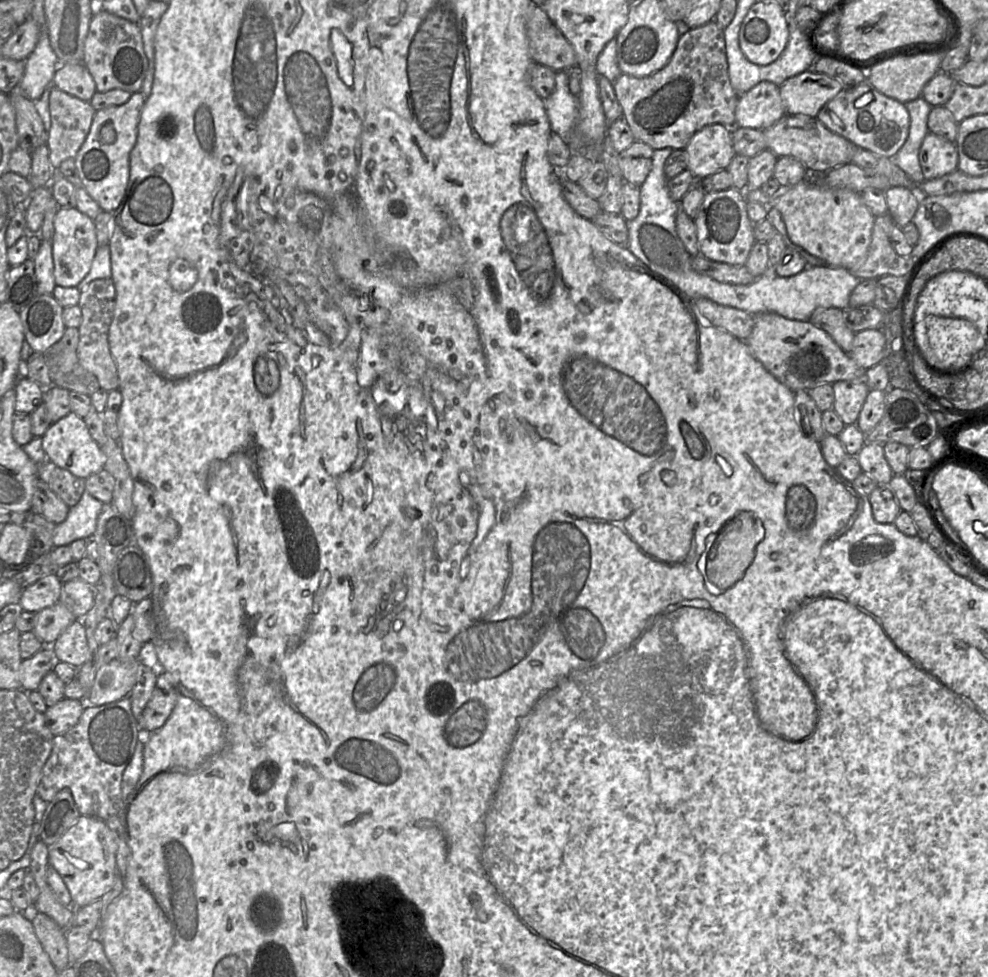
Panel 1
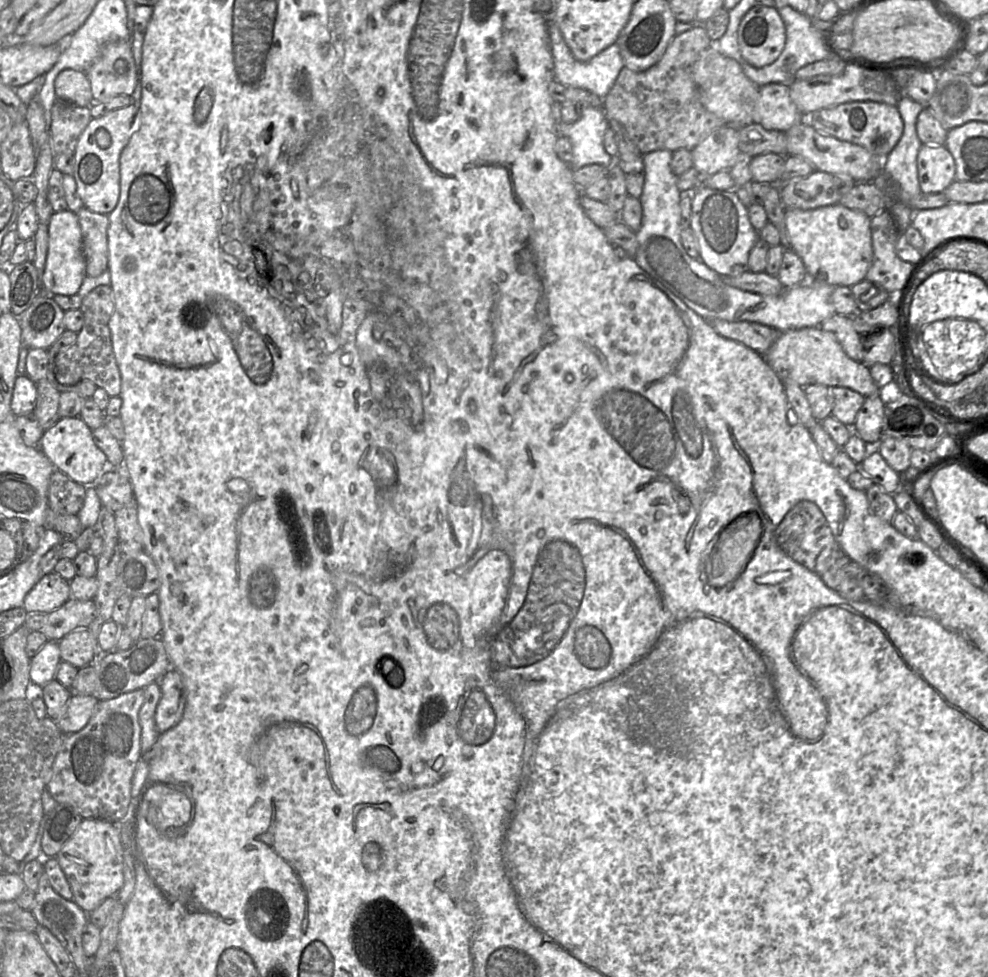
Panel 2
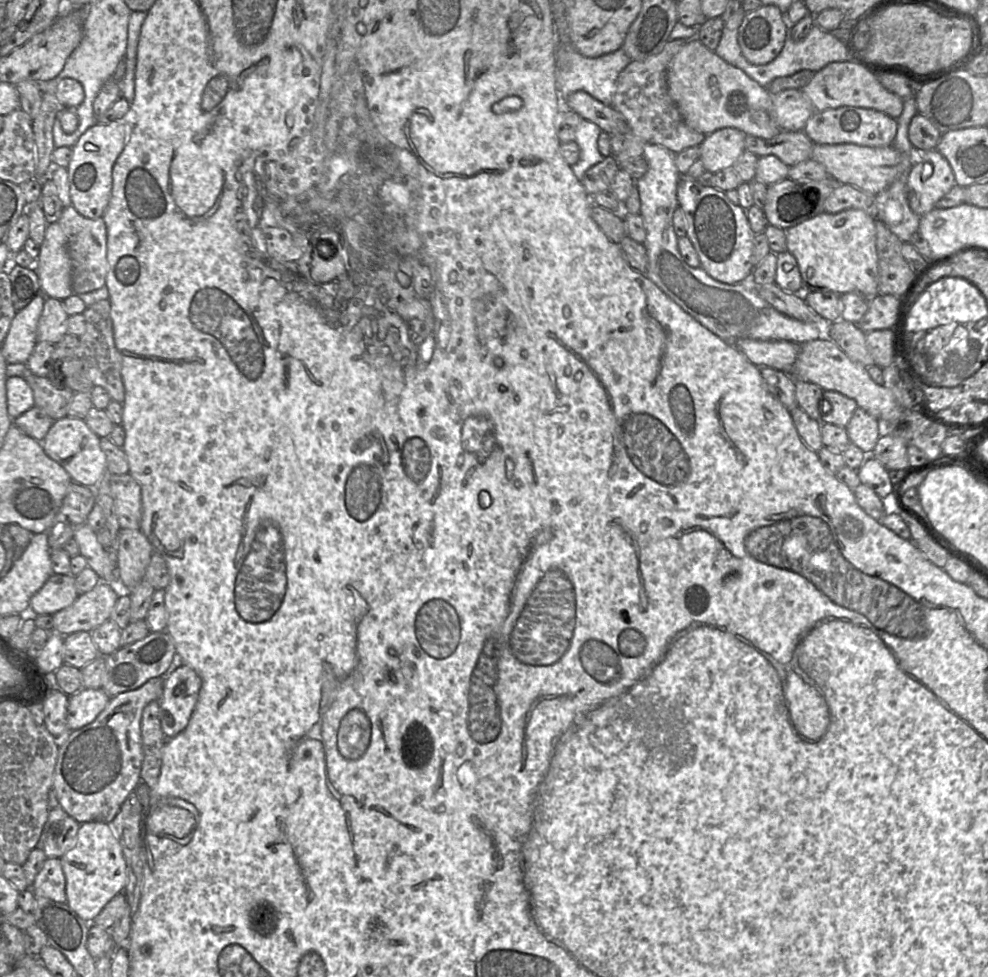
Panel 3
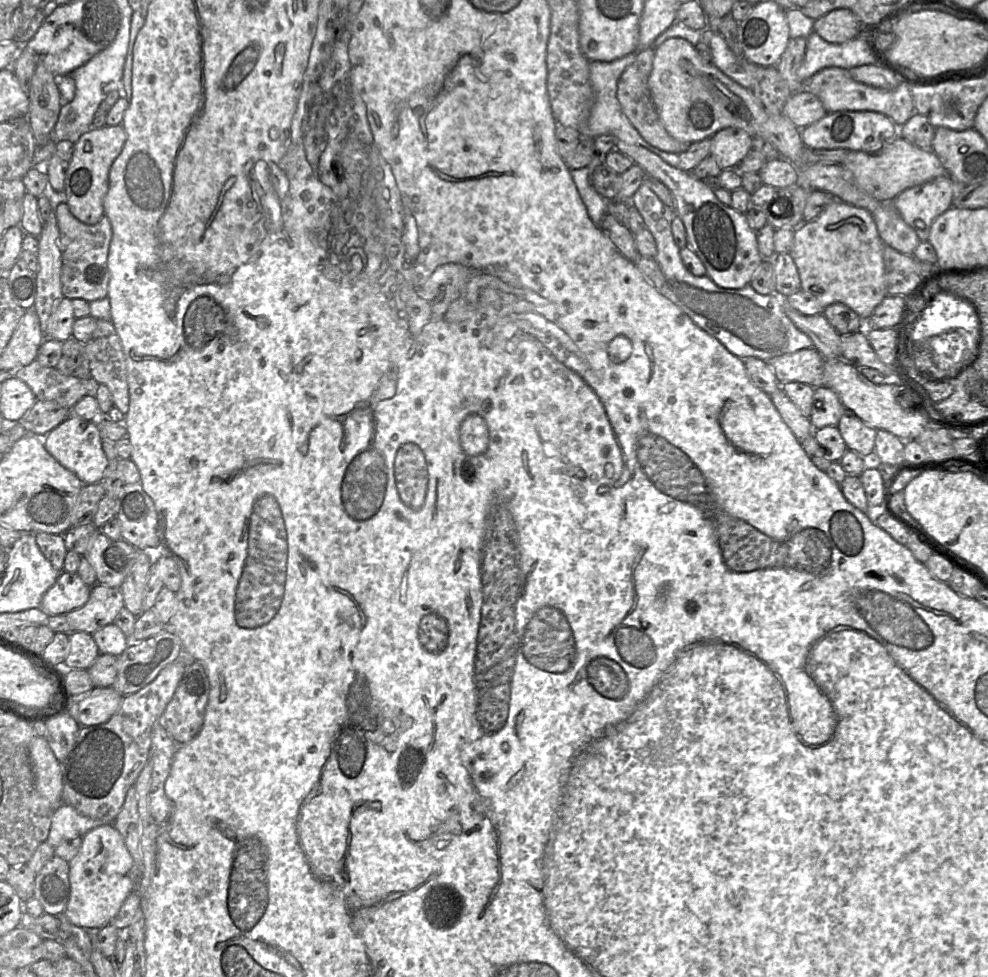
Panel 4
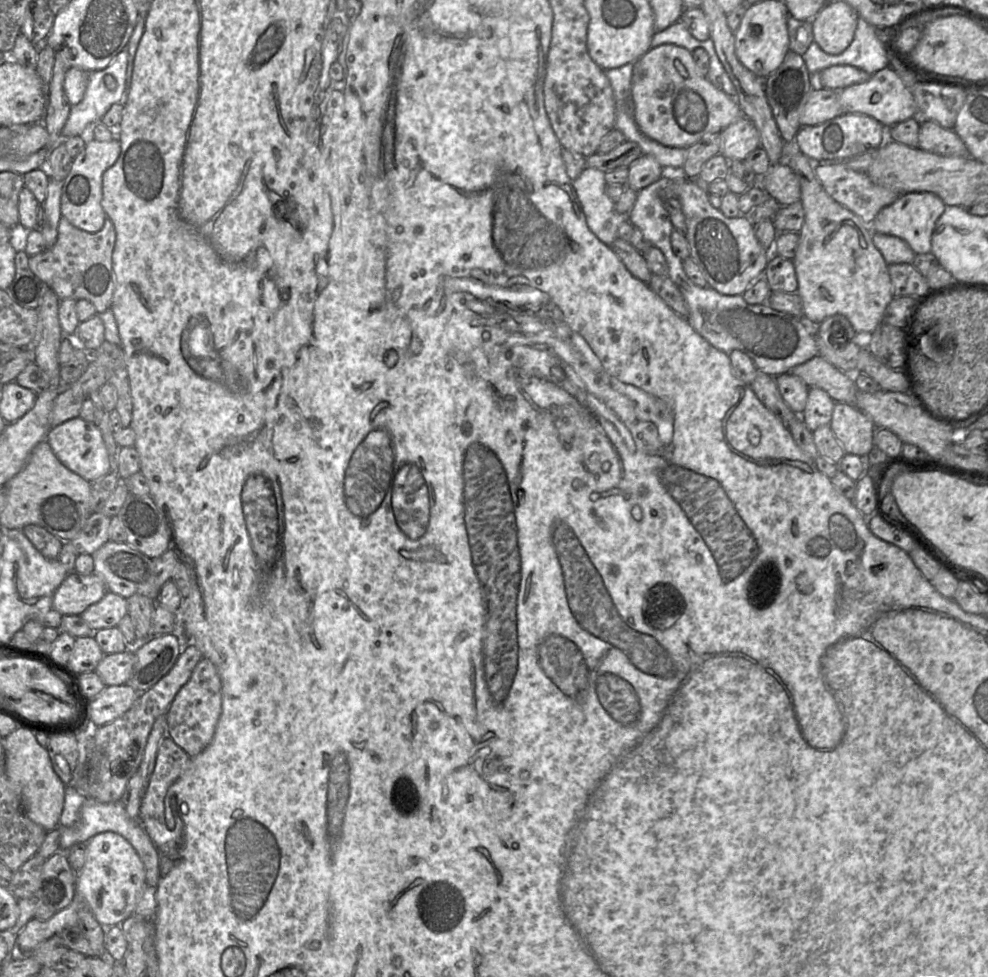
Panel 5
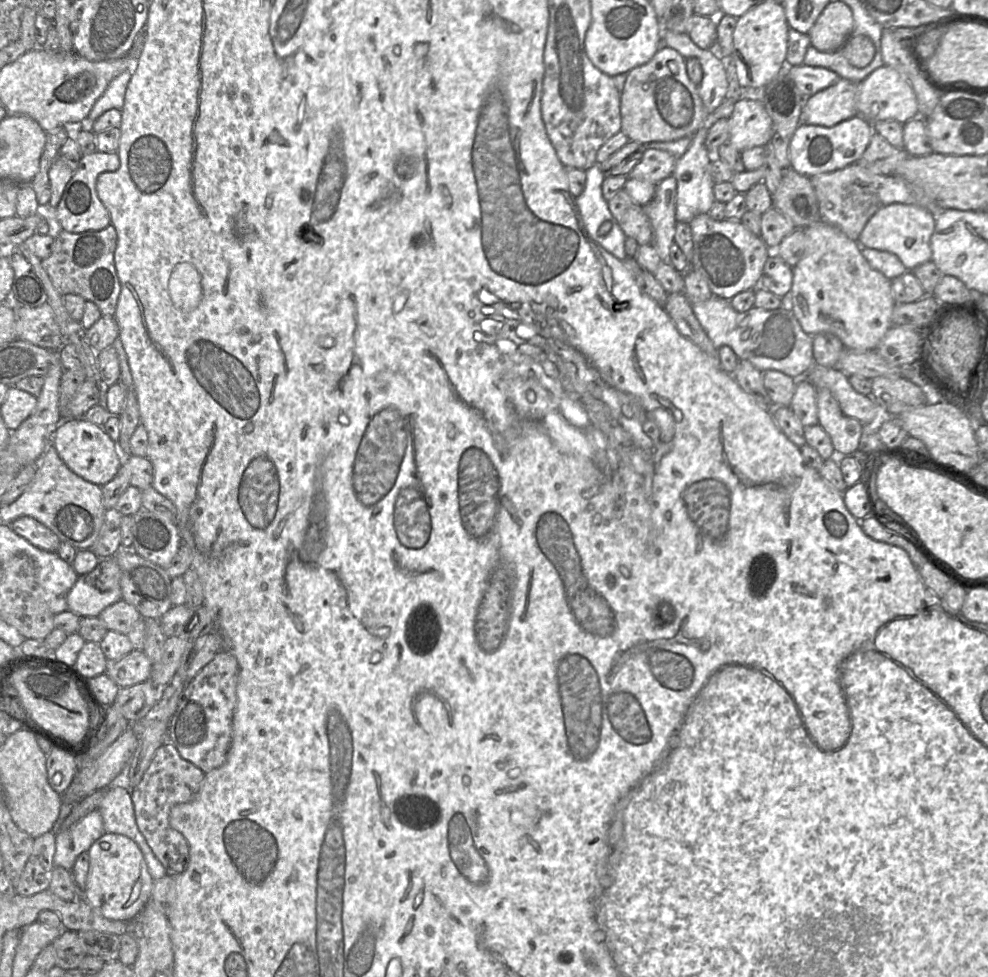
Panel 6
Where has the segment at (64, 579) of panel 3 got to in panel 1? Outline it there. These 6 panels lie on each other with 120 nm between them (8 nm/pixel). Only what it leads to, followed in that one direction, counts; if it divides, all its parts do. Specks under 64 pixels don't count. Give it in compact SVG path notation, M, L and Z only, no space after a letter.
M55 574L44 576L23 589L19 604L34 613L50 607L59 601L62 584Z

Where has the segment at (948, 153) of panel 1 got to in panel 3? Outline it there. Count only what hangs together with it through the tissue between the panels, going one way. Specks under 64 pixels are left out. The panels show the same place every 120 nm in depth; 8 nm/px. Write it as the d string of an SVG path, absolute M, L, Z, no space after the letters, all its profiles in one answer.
M936 150L916 152L907 177L907 198L912 211L923 216L955 186L949 162Z

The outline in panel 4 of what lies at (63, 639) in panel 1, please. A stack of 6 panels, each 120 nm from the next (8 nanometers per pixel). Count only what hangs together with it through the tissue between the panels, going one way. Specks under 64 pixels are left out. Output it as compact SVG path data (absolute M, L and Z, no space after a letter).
M86 632L66 634L69 635L70 649L64 661L64 668L87 670L100 655L92 634Z

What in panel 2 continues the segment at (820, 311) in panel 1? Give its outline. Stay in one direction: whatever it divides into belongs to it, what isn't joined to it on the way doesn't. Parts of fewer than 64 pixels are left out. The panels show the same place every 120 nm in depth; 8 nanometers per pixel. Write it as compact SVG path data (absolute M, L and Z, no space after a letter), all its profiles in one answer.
M834 313L823 321L819 327L830 333L851 359L863 362L864 348L862 336L854 329L852 317Z

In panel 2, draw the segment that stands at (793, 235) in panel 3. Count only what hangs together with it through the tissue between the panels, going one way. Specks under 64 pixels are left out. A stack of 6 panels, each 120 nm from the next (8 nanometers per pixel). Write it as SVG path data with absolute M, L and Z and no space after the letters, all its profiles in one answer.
M839 203L811 210L785 209L785 225L793 251L815 283L851 287L866 279L872 265L871 218Z

